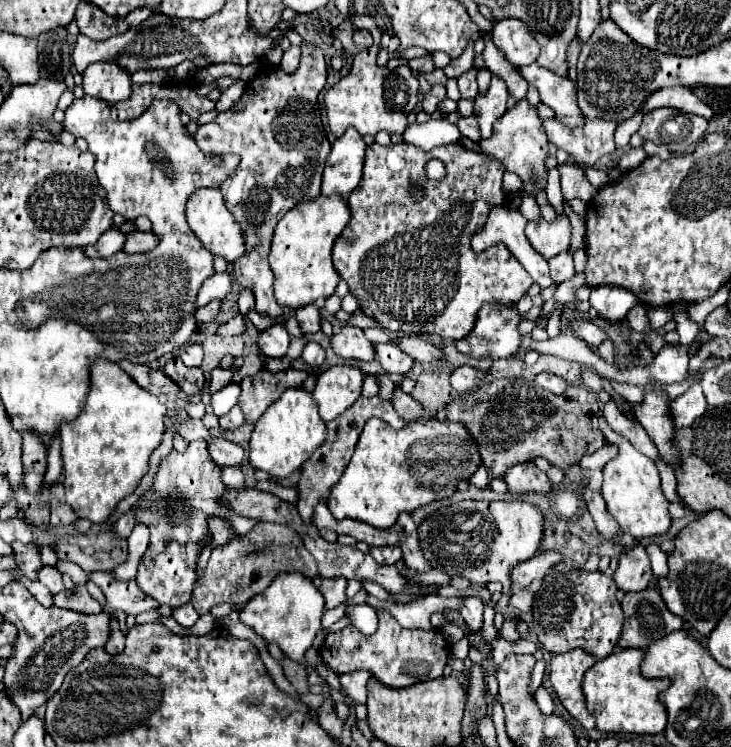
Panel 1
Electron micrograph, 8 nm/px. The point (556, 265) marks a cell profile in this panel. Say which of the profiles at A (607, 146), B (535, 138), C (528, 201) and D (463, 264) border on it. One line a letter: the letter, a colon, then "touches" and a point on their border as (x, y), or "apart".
A: apart
B: apart
C: apart
D: apart

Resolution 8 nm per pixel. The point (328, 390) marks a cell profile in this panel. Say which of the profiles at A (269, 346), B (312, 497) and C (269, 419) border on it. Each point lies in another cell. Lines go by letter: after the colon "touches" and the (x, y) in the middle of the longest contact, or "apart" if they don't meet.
A: apart
B: touches (345, 411)
C: touches (317, 408)

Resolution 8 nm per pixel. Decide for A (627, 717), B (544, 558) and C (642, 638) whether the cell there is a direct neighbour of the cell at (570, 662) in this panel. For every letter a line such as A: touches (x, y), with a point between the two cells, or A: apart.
A: touches (584, 695)
B: apart
C: apart

